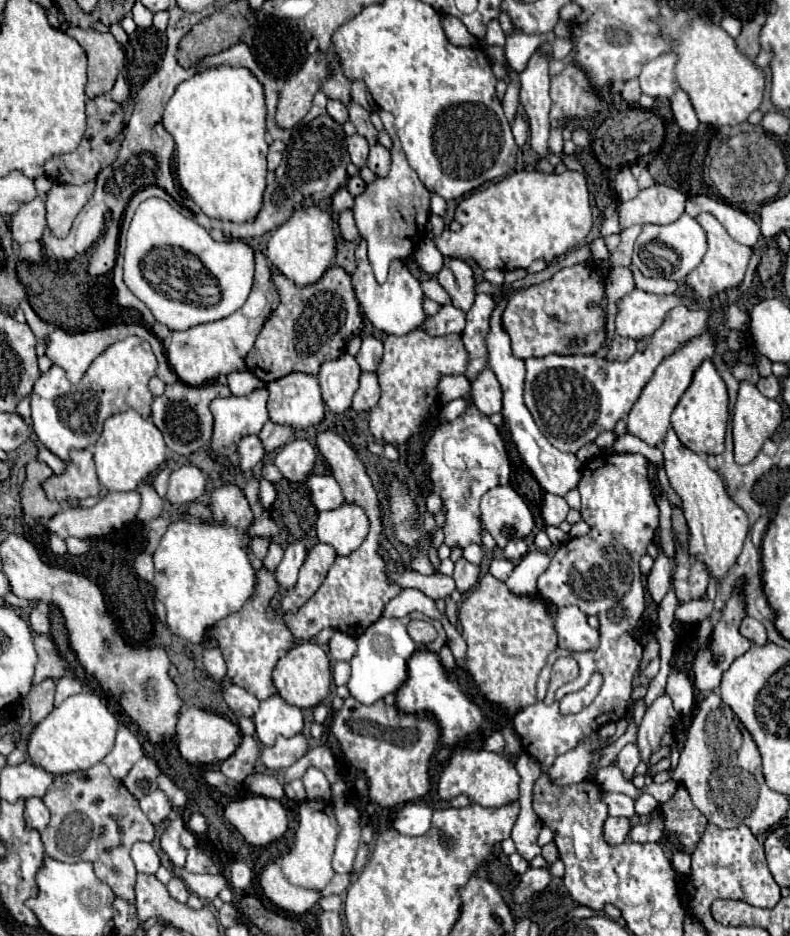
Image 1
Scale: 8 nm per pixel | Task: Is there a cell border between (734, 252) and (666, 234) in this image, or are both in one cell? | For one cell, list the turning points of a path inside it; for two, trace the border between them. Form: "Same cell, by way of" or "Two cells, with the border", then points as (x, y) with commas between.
Two cells, with the border (685, 282), (686, 275), (702, 262), (707, 251), (706, 232), (696, 221), (696, 218)

